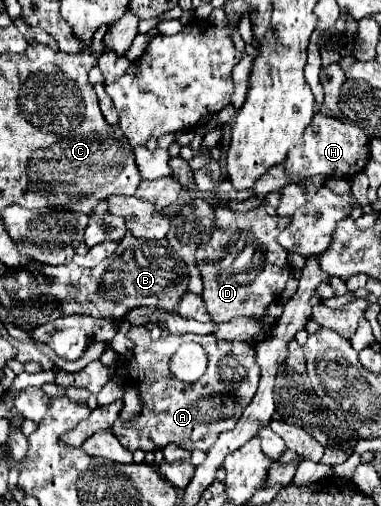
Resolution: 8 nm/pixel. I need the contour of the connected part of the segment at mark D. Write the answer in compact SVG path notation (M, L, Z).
M213 207L213 231L211 239L195 251L197 269L203 279L203 303L213 323L231 321L237 315L265 315L267 307L277 301L291 277L291 265L287 251L277 243L277 235L291 222L288 216L271 216L265 207L255 207L246 213L235 213L229 207Z

